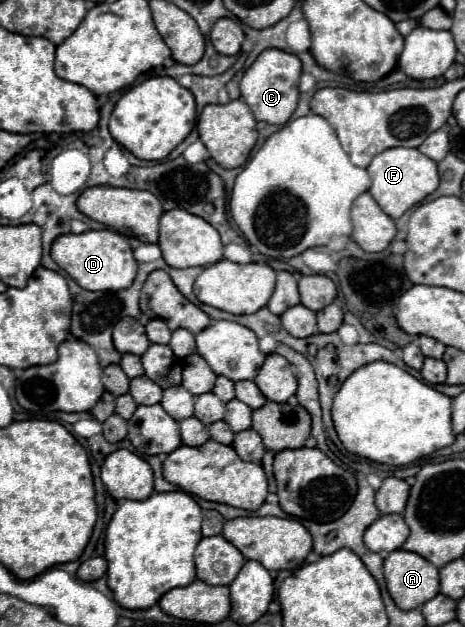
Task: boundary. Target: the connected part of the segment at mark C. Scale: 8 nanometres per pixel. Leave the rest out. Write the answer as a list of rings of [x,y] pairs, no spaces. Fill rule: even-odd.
[[[265,50],[257,56],[257,60],[247,68],[241,80],[241,98],[249,104],[253,116],[257,120],[283,126],[297,108],[299,100],[299,76],[301,76],[301,60],[295,54],[283,50]]]

